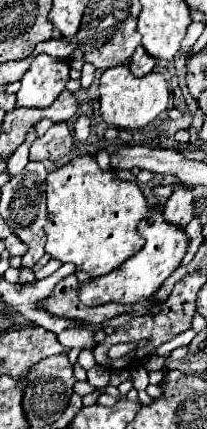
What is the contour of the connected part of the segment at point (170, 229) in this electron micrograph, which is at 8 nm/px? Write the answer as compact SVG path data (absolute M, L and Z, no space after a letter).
M157 205L155 211L151 211L141 223L137 225L139 235L145 239L145 245L139 253L135 253L125 265L117 267L117 271L111 271L109 275L103 275L101 279L93 279L79 287L79 297L85 305L105 305L105 303L141 303L147 297L151 297L161 283L181 265L183 255L189 249L189 237L181 227L173 227L173 223L167 223L163 217L163 205Z

